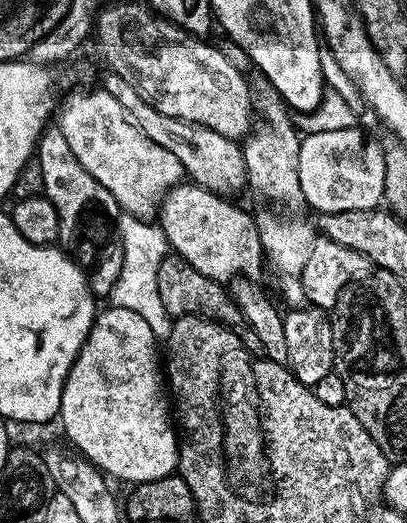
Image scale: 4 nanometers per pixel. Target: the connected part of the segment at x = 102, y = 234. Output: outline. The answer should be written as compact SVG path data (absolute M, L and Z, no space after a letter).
M51 126L39 138L37 159L41 164L44 174L43 192L57 206L61 218L59 231L59 244L75 244L79 236L88 236L91 240L99 240L96 248L87 252L88 264L85 264L87 283L90 284L92 293L99 298L110 297L111 288L121 274L123 261L123 247L119 241L119 217L121 209L113 194L77 162L73 150L69 150L69 142L65 142L65 134L57 126Z

